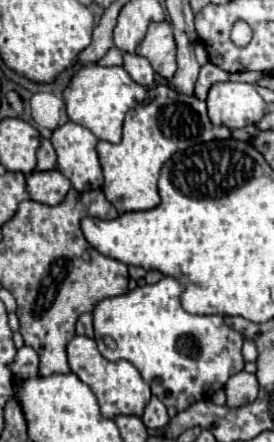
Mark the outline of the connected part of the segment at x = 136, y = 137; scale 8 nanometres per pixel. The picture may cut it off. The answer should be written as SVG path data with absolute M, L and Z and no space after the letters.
M157 86L149 90L147 104L141 104L129 110L123 124L123 140L121 144L99 142L99 162L103 168L105 198L117 208L119 214L133 210L151 210L161 202L157 180L161 166L179 150L189 144L209 142L209 140L225 140L231 136L231 130L225 126L211 126L205 110L205 102L195 96L177 94L169 86Z

